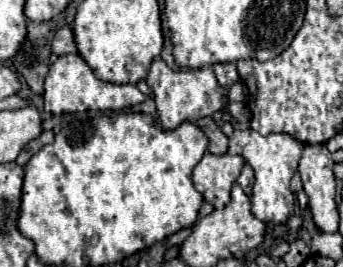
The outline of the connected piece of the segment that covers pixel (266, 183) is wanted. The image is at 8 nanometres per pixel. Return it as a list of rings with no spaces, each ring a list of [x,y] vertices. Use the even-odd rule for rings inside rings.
[[[236,129],[230,137],[228,153],[244,157],[244,161],[250,163],[254,169],[254,187],[252,187],[252,215],[264,223],[284,223],[296,209],[296,195],[290,191],[290,179],[298,171],[298,161],[302,157],[304,145],[290,137],[288,133],[270,133],[260,135],[252,129]]]

